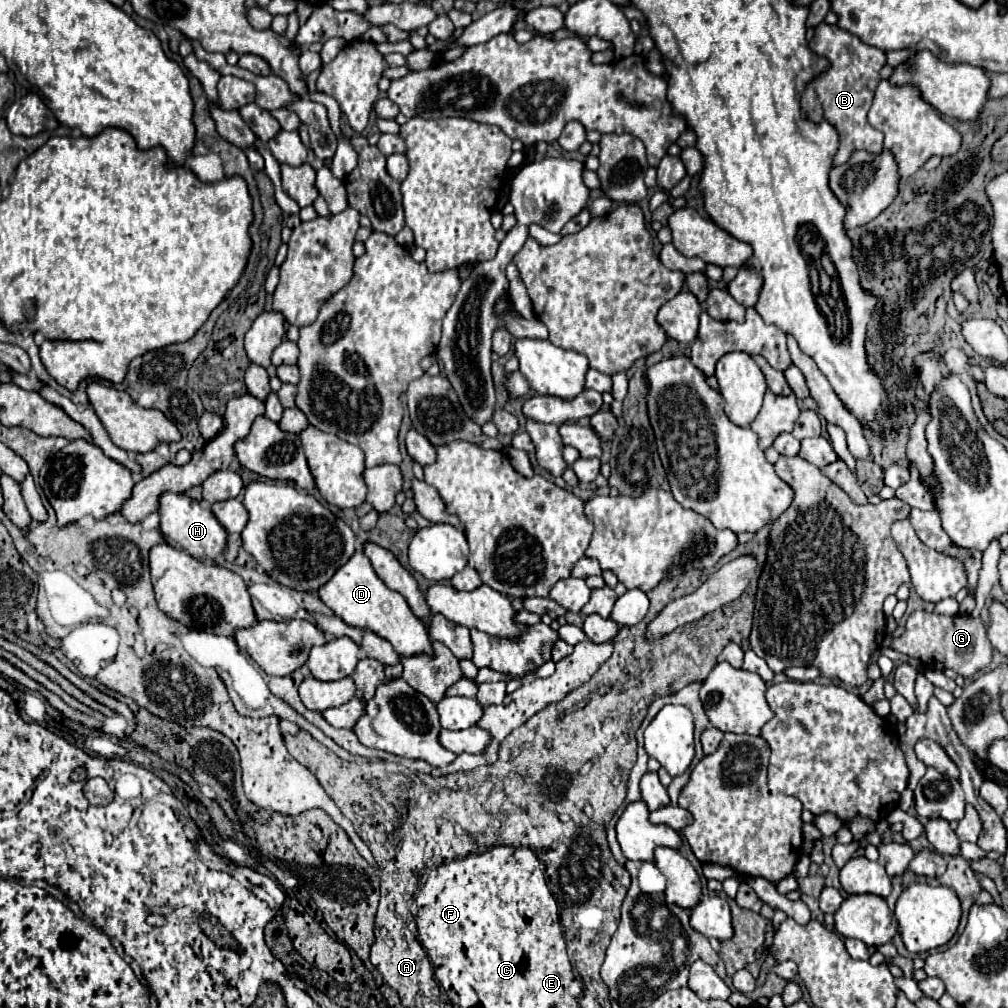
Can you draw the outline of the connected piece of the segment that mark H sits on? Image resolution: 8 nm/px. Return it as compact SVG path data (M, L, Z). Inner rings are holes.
M163 493L163 497L159 497L159 509L157 511L161 517L161 521L159 521L161 535L165 539L169 537L173 543L177 543L189 555L193 555L193 557L207 555L207 557L215 559L225 549L227 531L219 525L219 521L213 517L213 513L209 509L201 509L201 505L195 499L191 499L187 495Z

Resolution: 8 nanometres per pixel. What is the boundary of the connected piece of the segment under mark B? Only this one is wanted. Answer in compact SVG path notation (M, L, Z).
M819 23L815 27L815 37L811 49L817 55L827 57L829 69L809 81L801 93L801 117L811 123L827 121L839 133L839 151L833 157L833 165L845 165L855 151L881 153L883 133L873 129L867 121L867 111L873 101L875 87L881 81L881 69L885 65L885 53L861 43L855 35L839 29L837 25Z

